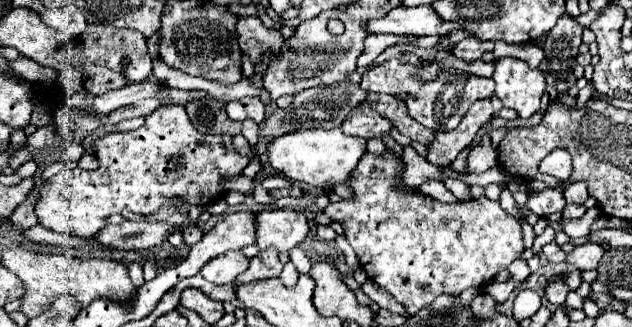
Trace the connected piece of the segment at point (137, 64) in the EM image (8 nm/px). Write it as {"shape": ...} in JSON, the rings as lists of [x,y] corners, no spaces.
{"shape":[[[89,24],[81,34],[73,60],[75,68],[83,74],[83,86],[93,96],[131,82],[143,82],[153,70],[153,58],[147,52],[145,36],[141,36],[141,32],[133,28],[117,28],[113,24]]]}

